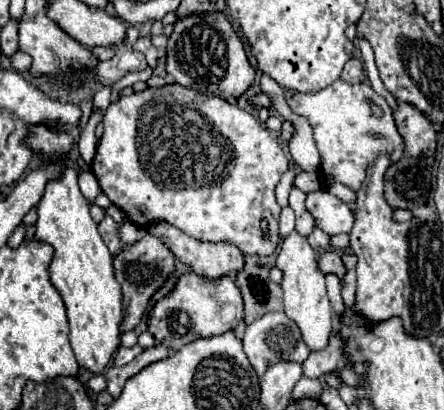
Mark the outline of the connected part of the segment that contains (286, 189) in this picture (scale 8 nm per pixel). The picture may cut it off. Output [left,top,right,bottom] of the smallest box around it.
[276,170,296,206]

